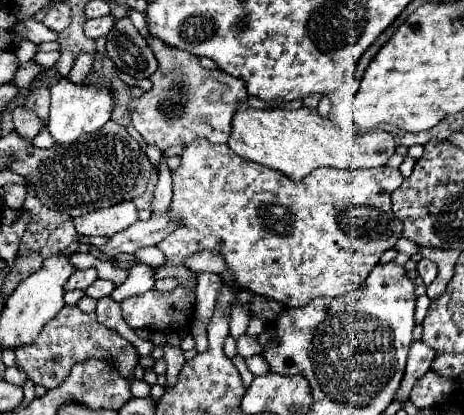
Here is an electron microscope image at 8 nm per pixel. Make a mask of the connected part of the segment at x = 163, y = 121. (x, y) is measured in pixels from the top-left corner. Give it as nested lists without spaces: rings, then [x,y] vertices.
[[[149,38],[151,50],[157,54],[159,70],[151,76],[153,90],[141,98],[131,98],[131,124],[141,132],[147,144],[157,144],[161,150],[171,146],[187,146],[195,138],[207,138],[211,144],[227,144],[231,136],[231,122],[247,90],[243,80],[231,78],[221,70],[205,70],[199,58],[185,50],[169,50],[157,38]]]

